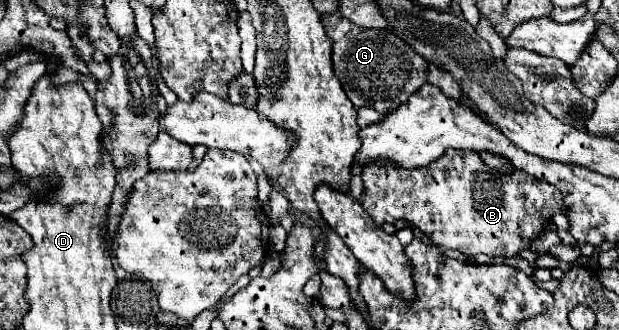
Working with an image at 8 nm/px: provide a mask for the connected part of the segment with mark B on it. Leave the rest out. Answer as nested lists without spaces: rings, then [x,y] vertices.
[[[446,150],[446,152],[444,152],[438,160],[434,160],[432,164],[422,166],[422,168],[410,168],[410,170],[400,168],[398,164],[392,164],[392,162],[388,162],[388,160],[376,160],[376,162],[372,162],[372,164],[364,166],[362,178],[364,178],[364,192],[362,192],[360,204],[364,206],[364,210],[368,212],[368,216],[370,216],[378,226],[382,226],[382,224],[386,224],[386,222],[388,222],[388,224],[394,224],[394,222],[398,222],[398,220],[412,222],[412,224],[414,224],[418,230],[422,230],[436,246],[444,246],[446,250],[458,250],[458,252],[462,252],[462,254],[466,254],[466,256],[488,254],[488,256],[498,256],[498,258],[516,258],[518,252],[524,250],[524,248],[528,248],[530,242],[532,242],[532,238],[538,236],[538,234],[546,228],[546,224],[550,222],[552,214],[554,214],[554,212],[562,212],[562,206],[564,206],[564,204],[562,204],[560,190],[558,190],[556,186],[552,186],[552,184],[548,184],[548,182],[544,182],[544,180],[536,180],[536,178],[532,178],[532,176],[528,176],[526,172],[520,172],[520,170],[514,170],[512,176],[500,176],[498,172],[492,172],[492,170],[480,160],[480,156],[478,156],[476,152],[468,152],[468,150]]]

